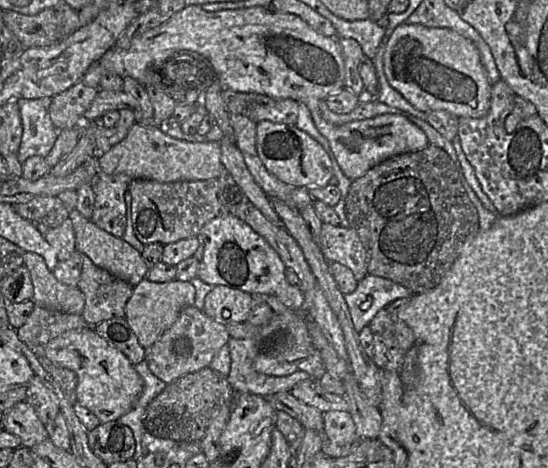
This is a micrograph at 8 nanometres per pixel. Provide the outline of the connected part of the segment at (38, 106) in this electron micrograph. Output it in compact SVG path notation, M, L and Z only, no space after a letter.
M50 98L19 99L23 133L16 157L23 163L27 158L40 156L45 158L53 148L58 129L49 115Z

